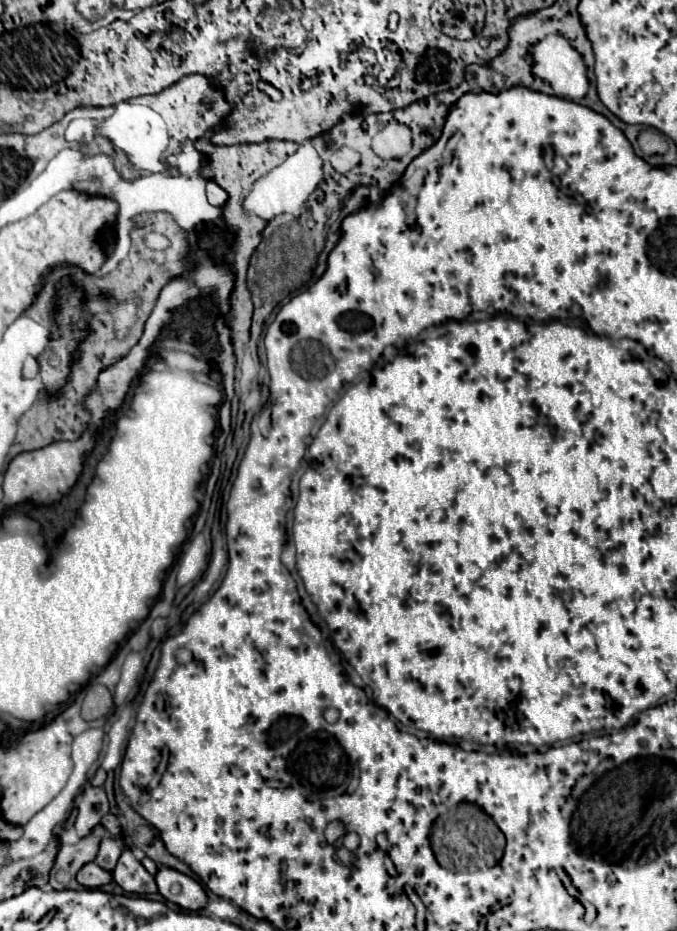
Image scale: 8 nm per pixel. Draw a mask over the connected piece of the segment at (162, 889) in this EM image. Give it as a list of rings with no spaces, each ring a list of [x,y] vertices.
[[[161,867],[159,873],[155,875],[155,881],[159,885],[159,893],[167,899],[177,903],[183,909],[189,911],[199,911],[207,905],[207,893],[205,889],[191,877],[169,869],[169,867]]]

